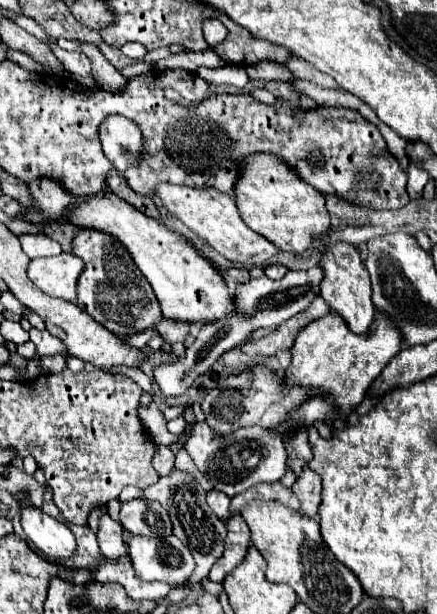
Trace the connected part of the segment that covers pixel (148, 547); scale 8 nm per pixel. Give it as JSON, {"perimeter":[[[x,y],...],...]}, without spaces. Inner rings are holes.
{"perimeter":[[[135,536],[129,540],[129,554],[135,576],[143,582],[181,586],[195,568],[191,552],[175,536],[163,540]]]}

